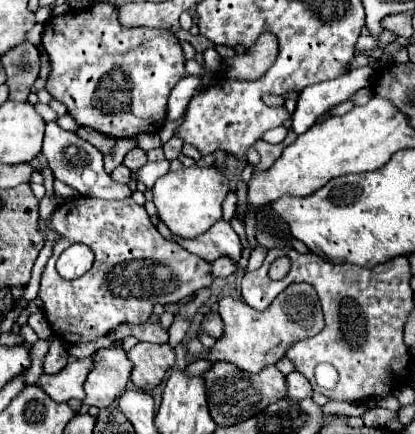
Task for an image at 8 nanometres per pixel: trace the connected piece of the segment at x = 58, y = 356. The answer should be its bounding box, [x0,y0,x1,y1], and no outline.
[43,341,67,373]

